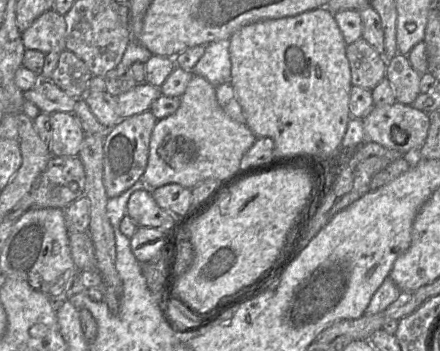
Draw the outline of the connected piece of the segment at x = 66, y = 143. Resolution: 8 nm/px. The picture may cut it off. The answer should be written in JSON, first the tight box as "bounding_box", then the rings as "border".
{"bounding_box":[49,113,85,157],"border":[[[71,113],[50,114],[52,138],[49,151],[56,157],[78,156],[85,134]]]}

